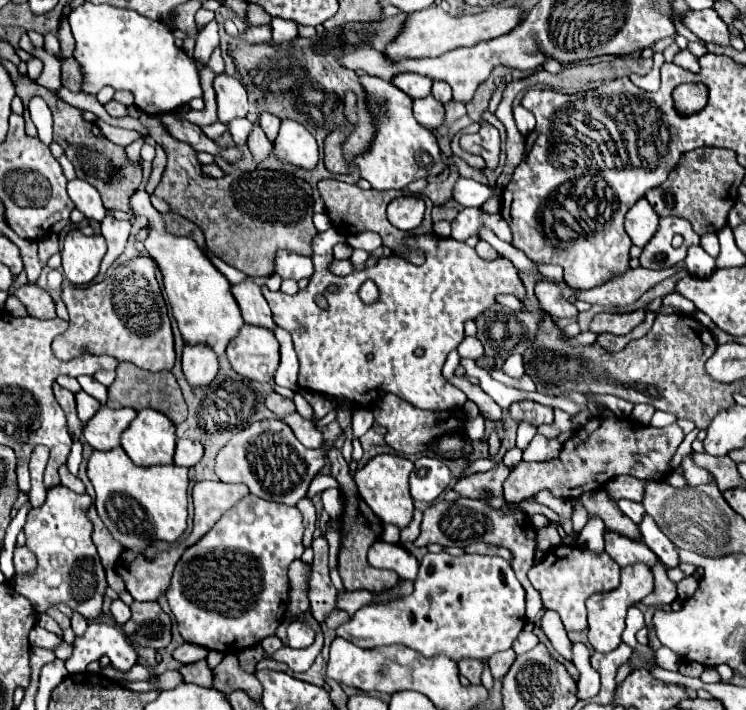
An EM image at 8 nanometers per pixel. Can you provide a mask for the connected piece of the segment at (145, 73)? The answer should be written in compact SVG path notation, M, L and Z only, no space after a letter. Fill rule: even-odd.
M86 1L70 11L68 23L76 41L74 59L82 71L82 93L96 95L106 85L126 89L134 95L136 107L148 115L174 113L190 99L202 97L198 69L174 45L172 29L164 21L146 19L132 9Z

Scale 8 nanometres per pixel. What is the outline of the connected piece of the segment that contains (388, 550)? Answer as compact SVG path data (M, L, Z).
M374 541L368 555L370 555L372 567L396 571L398 577L408 579L408 581L416 579L420 563L402 545L392 545L392 543L386 543L386 541Z

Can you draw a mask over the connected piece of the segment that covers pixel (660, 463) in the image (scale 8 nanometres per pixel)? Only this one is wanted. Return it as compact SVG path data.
M594 417L590 419L582 431L586 435L582 445L562 445L562 451L556 459L544 463L526 463L520 461L504 481L504 499L510 503L520 503L524 499L534 497L538 491L548 489L554 497L574 499L582 493L600 489L606 481L618 475L632 475L644 481L662 481L671 469L670 459L676 453L678 445L684 439L684 431L674 423L668 427L650 427L634 423L630 429L622 429L624 425L612 419Z

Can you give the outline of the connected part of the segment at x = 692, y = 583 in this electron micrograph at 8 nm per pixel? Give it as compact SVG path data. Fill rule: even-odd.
M690 575L690 577L686 577L686 579L682 579L682 581L678 583L678 597L680 597L682 601L686 601L688 597L694 595L696 589L698 589L698 581Z

